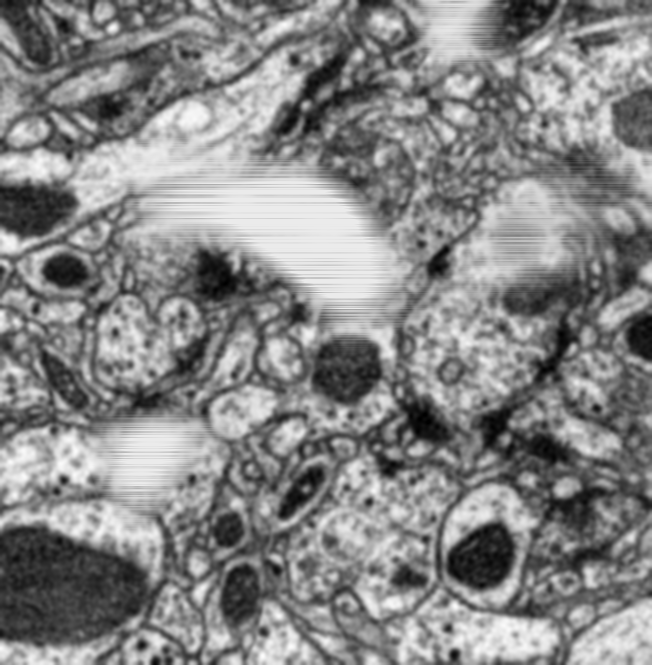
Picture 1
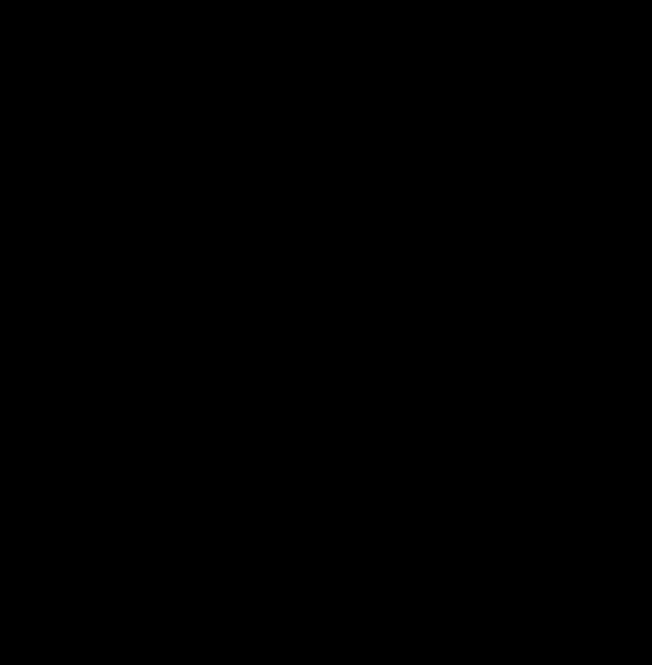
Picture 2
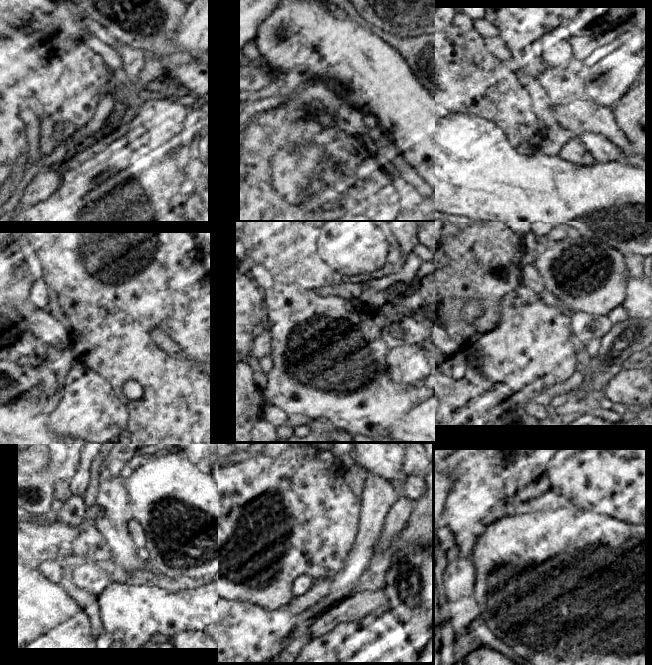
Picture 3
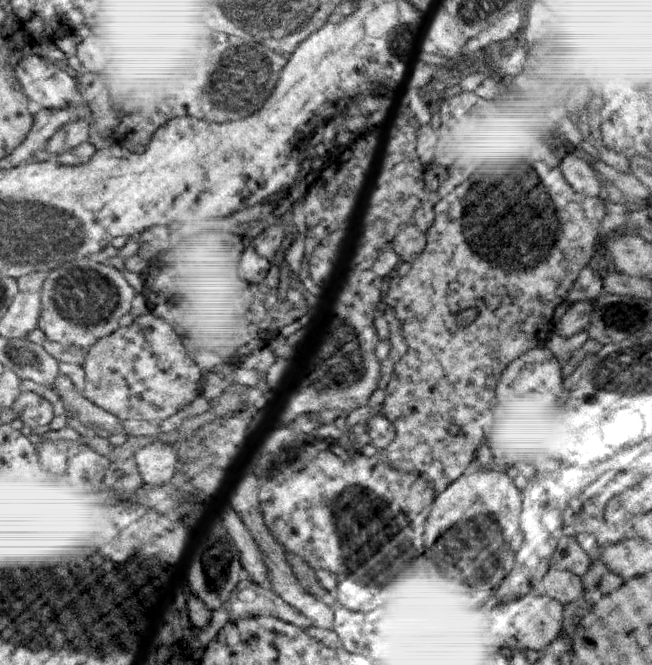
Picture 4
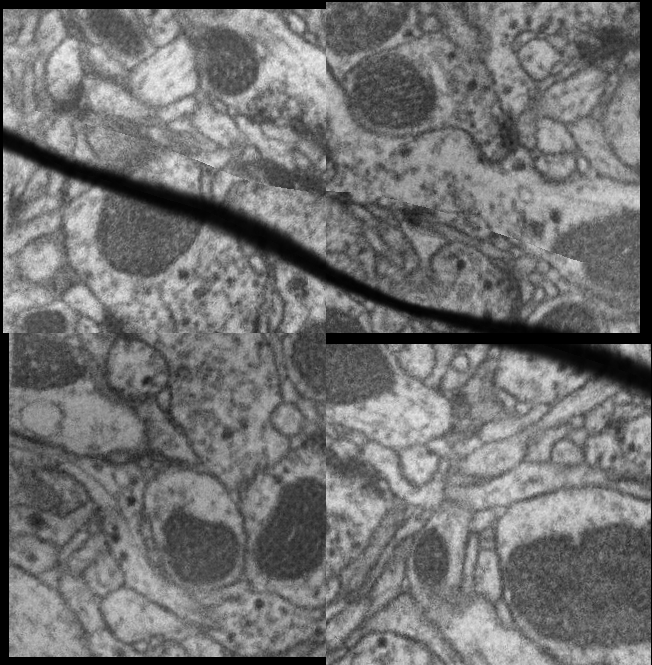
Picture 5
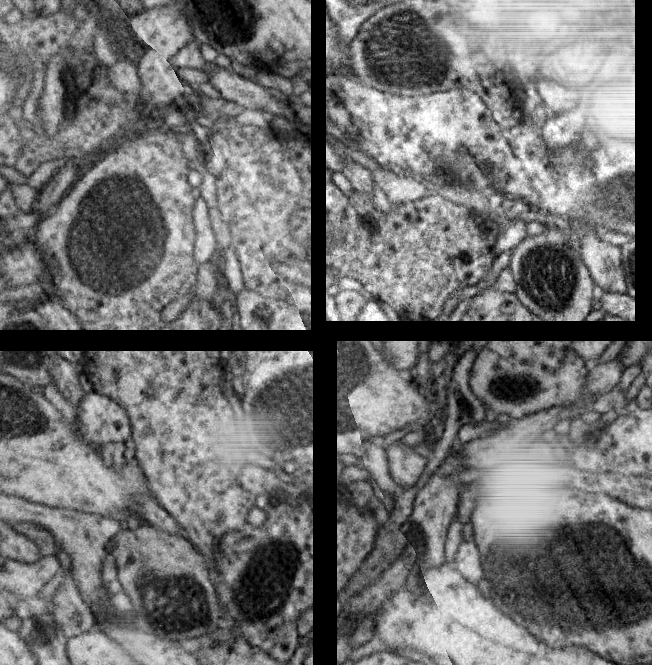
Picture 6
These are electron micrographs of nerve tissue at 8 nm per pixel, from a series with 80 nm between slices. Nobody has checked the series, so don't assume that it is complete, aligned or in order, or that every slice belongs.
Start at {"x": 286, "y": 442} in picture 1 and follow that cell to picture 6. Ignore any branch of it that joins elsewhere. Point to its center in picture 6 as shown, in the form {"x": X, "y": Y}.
{"x": 407, "y": 466}

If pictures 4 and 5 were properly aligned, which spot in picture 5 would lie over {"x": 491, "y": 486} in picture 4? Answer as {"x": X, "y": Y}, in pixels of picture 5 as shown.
{"x": 173, "y": 477}

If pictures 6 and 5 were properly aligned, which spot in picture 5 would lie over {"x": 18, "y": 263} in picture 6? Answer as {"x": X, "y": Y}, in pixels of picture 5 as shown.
{"x": 48, "y": 252}

